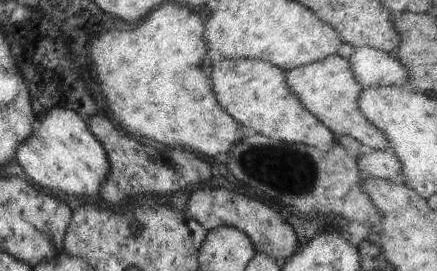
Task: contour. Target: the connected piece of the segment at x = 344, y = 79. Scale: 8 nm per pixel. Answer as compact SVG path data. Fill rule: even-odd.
M333 54L322 60L284 70L285 83L289 91L313 117L316 117L332 134L349 136L370 150L388 150L388 141L382 133L366 120L357 107L362 91L359 82L353 77L346 58Z

